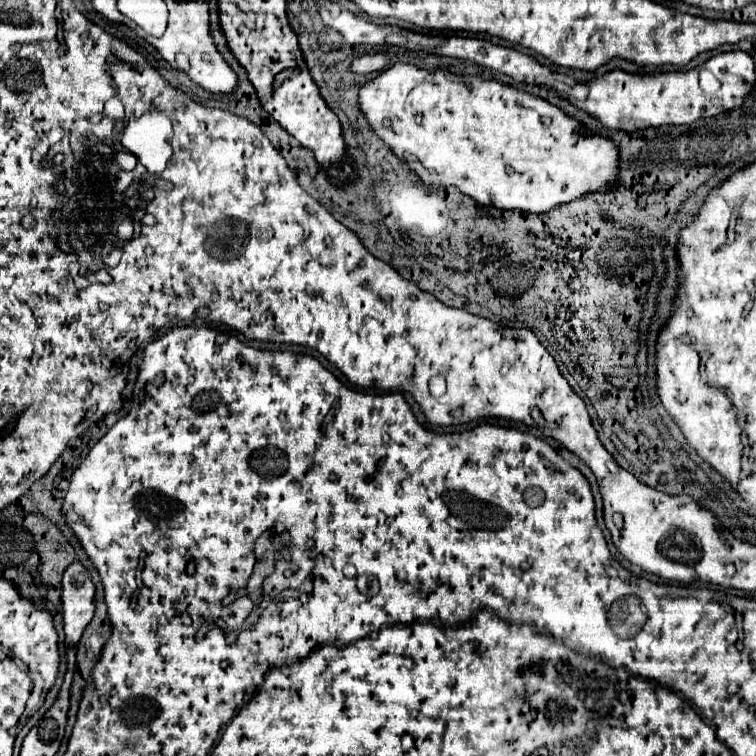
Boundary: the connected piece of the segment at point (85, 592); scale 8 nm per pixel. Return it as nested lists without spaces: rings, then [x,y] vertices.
[[[73,563],[63,575],[63,627],[67,643],[77,645],[95,615],[95,583],[81,563]]]

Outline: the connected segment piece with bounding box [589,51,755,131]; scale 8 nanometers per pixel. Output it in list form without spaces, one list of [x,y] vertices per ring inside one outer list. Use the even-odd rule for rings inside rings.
[[[731,51],[731,53],[719,53],[711,57],[707,63],[703,63],[697,69],[691,69],[687,73],[675,75],[677,79],[671,79],[661,87],[657,93],[649,93],[649,75],[631,75],[625,71],[611,71],[603,75],[603,83],[591,83],[591,113],[595,119],[599,119],[609,129],[621,129],[621,131],[637,131],[647,127],[659,127],[665,123],[693,123],[703,117],[717,117],[725,111],[733,111],[743,105],[745,97],[749,97],[753,85],[755,85],[755,63],[751,55],[745,51]],[[701,69],[707,69],[715,73],[721,87],[715,93],[705,93],[699,85],[699,73]]]

